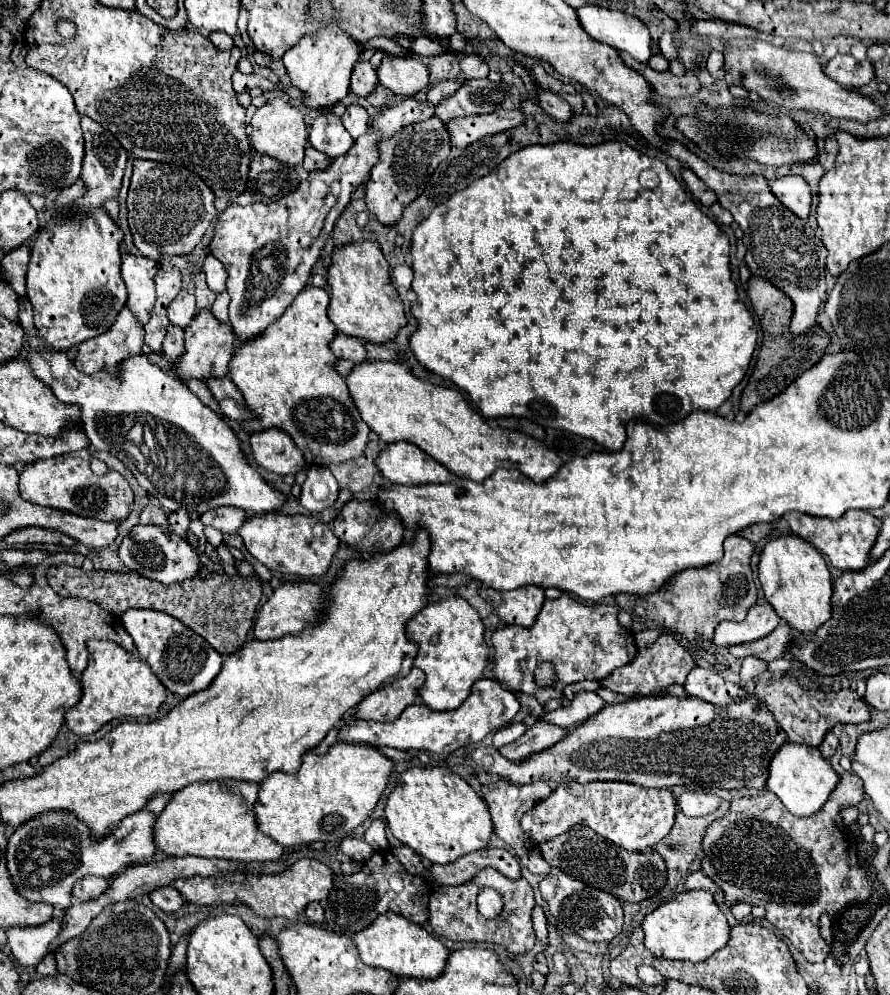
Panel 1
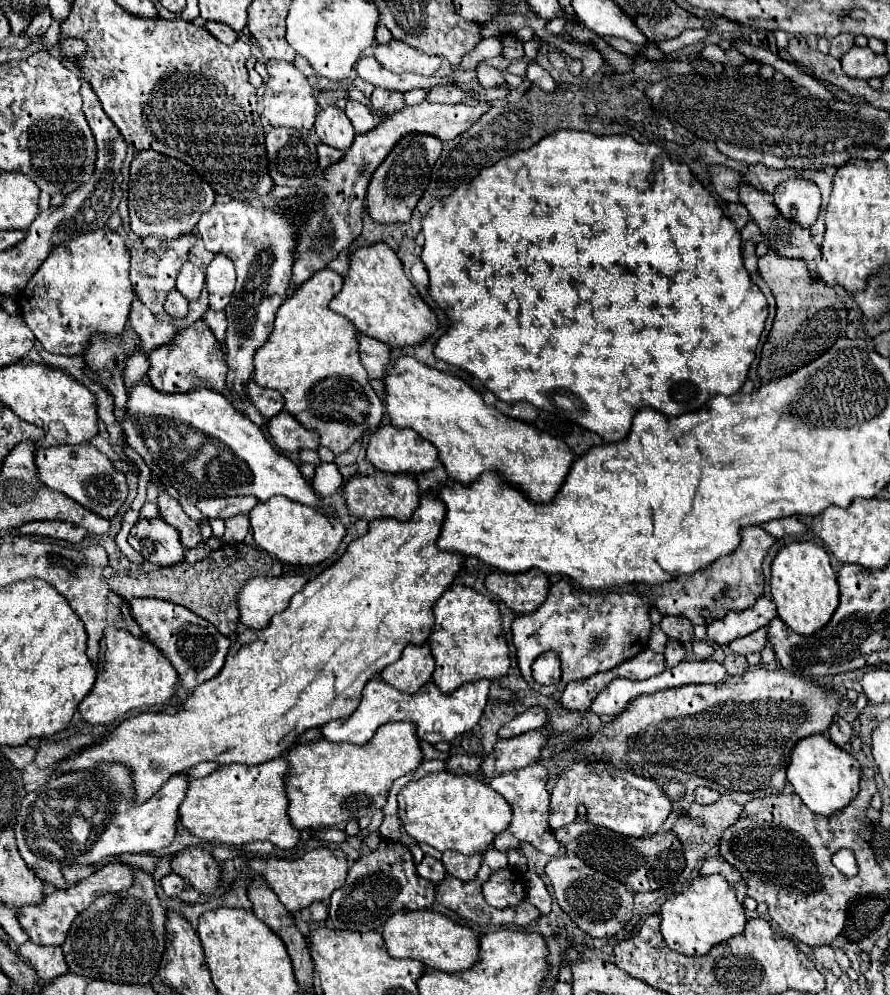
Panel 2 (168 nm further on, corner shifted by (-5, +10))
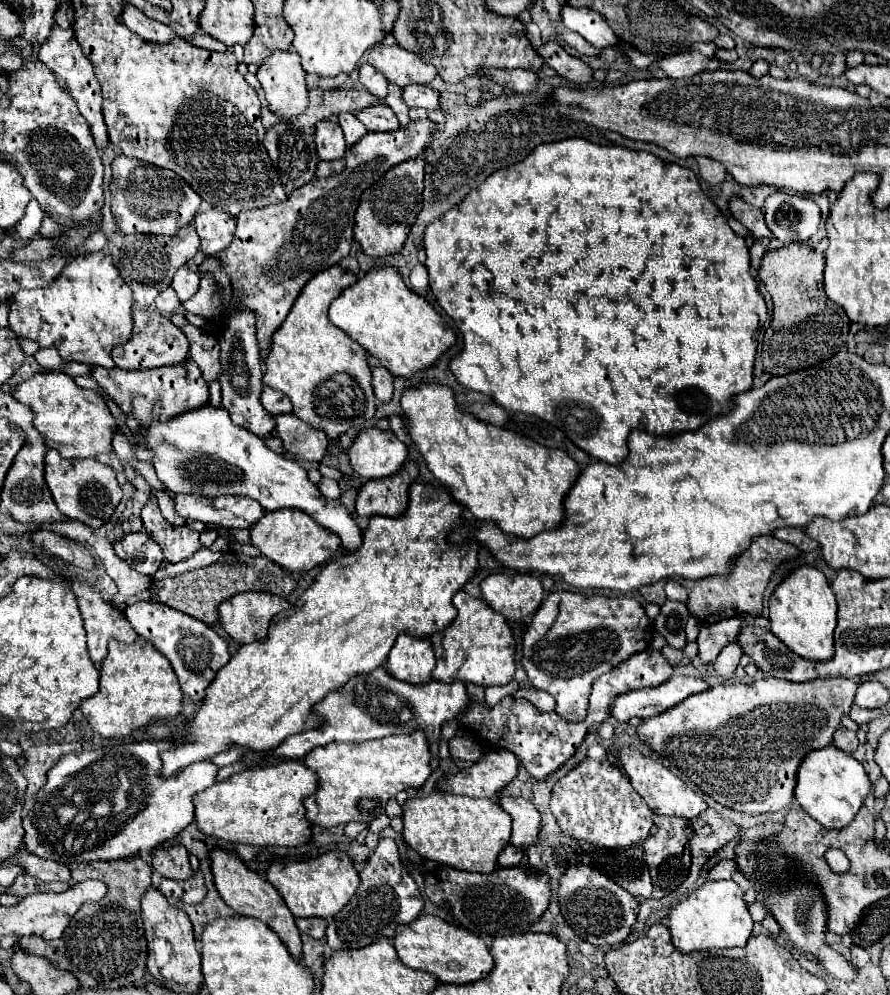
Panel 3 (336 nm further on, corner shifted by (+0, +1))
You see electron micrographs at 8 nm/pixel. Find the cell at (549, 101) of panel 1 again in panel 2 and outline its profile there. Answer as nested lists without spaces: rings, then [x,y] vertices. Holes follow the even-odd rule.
[[[531,62],[529,66],[527,66],[527,74],[525,74],[533,84],[537,84],[539,88],[543,88],[545,92],[553,92],[555,90],[555,86],[557,86],[557,82],[551,78],[551,74],[547,72],[547,70],[543,70],[537,62]]]

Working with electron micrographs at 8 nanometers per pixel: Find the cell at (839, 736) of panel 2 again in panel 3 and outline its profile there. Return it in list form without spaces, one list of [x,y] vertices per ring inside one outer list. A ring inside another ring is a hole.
[[[838,727],[836,733],[834,733],[834,747],[842,749],[846,753],[854,753],[856,747],[858,747],[856,733],[854,731],[848,731],[846,727]]]

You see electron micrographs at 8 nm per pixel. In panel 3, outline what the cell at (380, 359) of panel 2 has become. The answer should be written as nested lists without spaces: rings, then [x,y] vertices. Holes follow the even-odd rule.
[[[374,363],[370,365],[372,369],[372,387],[374,387],[374,393],[380,401],[390,401],[392,397],[392,375],[380,365],[380,363]]]

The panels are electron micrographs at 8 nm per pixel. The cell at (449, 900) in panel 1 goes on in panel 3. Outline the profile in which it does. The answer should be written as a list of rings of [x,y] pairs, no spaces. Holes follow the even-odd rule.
[[[506,845],[506,849],[498,855],[500,867],[514,867],[520,865],[520,861],[522,861],[522,853],[518,853],[518,849],[510,849],[510,845]]]

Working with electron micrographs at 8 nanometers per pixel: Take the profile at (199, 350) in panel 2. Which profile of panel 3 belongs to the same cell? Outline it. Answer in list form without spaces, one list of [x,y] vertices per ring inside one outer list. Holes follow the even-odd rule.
[[[184,361],[182,365],[168,365],[158,369],[106,369],[106,367],[94,367],[92,377],[98,381],[98,385],[118,403],[118,407],[126,415],[134,415],[136,419],[146,425],[146,421],[160,419],[166,421],[178,413],[184,413],[188,409],[196,409],[198,405],[208,403],[208,383],[202,377],[202,369],[192,361]]]

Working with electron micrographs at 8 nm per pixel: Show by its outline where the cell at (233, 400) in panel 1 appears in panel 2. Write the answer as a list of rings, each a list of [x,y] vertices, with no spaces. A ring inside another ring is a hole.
[[[253,380],[247,384],[247,390],[249,390],[249,396],[251,396],[255,408],[267,420],[283,410],[283,396],[281,396],[281,392],[275,392],[271,388],[259,388],[259,384],[255,384]]]

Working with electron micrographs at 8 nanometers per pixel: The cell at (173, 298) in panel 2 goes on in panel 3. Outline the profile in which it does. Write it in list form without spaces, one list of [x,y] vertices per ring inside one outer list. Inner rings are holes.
[[[172,287],[164,289],[164,291],[156,297],[156,309],[158,309],[160,313],[164,313],[164,315],[174,313],[178,307],[180,307],[180,301],[178,301],[178,297],[176,297],[176,293],[174,293]]]

